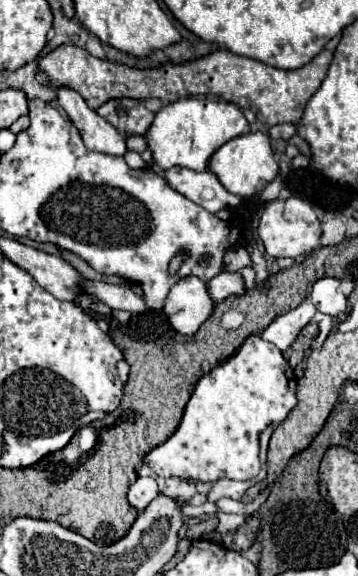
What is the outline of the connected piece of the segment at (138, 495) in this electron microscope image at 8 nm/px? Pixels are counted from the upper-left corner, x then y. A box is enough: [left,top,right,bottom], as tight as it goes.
[128,477,158,513]

